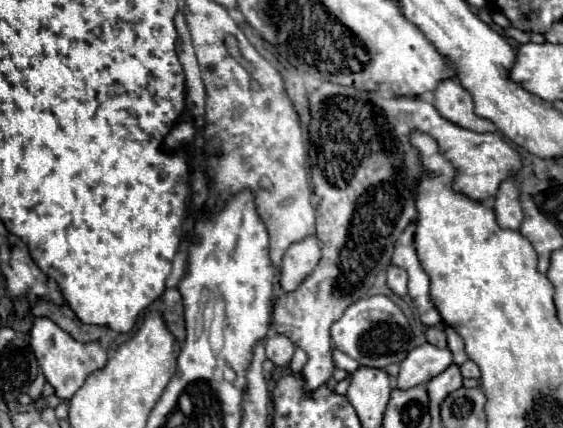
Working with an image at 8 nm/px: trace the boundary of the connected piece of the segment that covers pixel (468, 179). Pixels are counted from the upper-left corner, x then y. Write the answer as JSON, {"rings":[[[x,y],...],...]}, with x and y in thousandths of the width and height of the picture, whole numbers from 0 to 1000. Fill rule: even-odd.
{"rings":[[[574,192],[567,206],[549,215],[549,252],[552,252],[552,290],[549,290],[549,374],[552,374],[552,421],[556,444],[570,463],[563,491],[563,556],[567,579],[574,589],[567,617],[549,640],[549,650],[520,682],[503,682],[488,701],[485,724],[485,762],[492,780],[510,785],[524,808],[538,813],[549,832],[538,855],[538,883],[545,888],[542,907],[560,911],[577,897],[591,864],[588,836],[588,785],[584,762],[609,738],[609,729],[638,696],[652,687],[670,650],[670,631],[680,631],[694,617],[694,593],[702,561],[719,537],[719,528],[741,505],[737,491],[737,435],[744,435],[744,407],[751,407],[751,388],[744,388],[744,360],[737,360],[737,341],[730,341],[730,304],[758,304],[773,332],[780,332],[780,350],[808,379],[808,397],[815,397],[815,416],[808,416],[808,444],[829,453],[837,467],[869,472],[886,430],[904,416],[922,393],[918,355],[897,332],[886,308],[840,308],[805,285],[794,285],[769,243],[748,234],[744,224],[698,224],[680,229],[666,215],[623,210],[606,196]]]}

